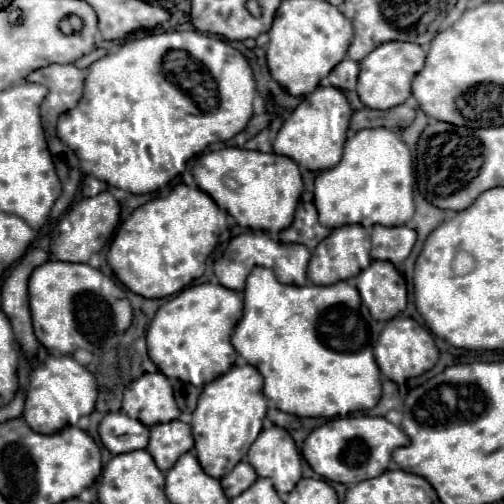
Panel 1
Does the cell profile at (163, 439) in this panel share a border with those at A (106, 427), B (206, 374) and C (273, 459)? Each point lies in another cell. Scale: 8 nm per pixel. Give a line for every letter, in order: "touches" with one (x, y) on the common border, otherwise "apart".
A: touches (148, 437)
B: apart
C: apart

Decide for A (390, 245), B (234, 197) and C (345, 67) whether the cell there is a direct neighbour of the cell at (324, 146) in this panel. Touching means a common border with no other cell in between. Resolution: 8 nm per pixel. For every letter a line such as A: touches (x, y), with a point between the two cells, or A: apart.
A: apart
B: touches (288, 158)
C: touches (338, 88)

